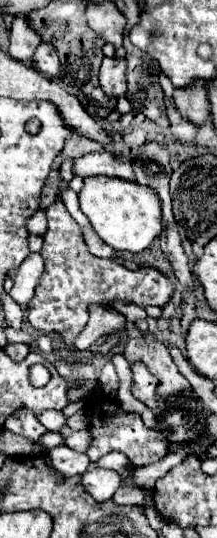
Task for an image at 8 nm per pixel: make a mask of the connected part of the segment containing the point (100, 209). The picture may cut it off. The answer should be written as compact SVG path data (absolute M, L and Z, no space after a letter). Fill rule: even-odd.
M90 176L84 178L84 188L78 194L78 202L80 202L80 210L92 222L96 234L114 250L142 252L162 232L160 196L148 186L126 182L122 178Z

